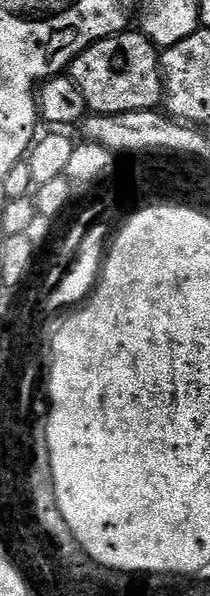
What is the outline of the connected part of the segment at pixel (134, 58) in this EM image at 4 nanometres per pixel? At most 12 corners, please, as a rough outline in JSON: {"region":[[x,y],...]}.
{"region":[[145,34],[92,42],[70,77],[92,114],[162,100],[158,50]]}

